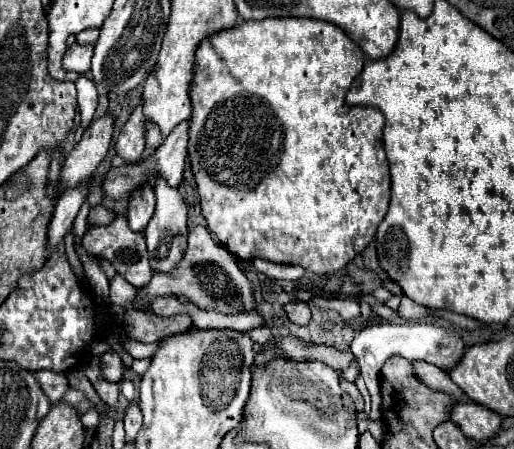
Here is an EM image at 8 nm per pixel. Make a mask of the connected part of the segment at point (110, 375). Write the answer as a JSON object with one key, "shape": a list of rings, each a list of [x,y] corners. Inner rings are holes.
{"shape":[[[111,349],[111,351],[105,351],[101,357],[101,373],[103,373],[103,377],[107,379],[107,381],[111,381],[111,383],[117,383],[121,377],[123,377],[123,363],[121,363],[121,359],[119,359],[119,355]]]}

